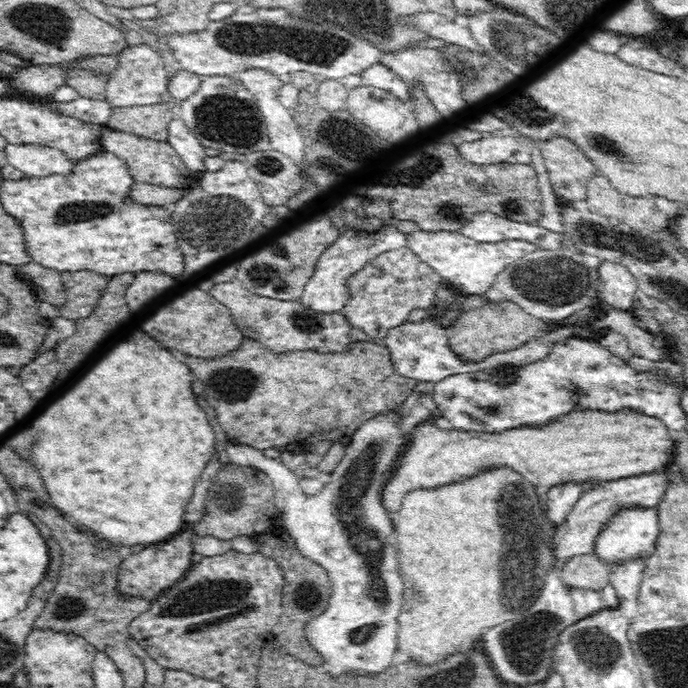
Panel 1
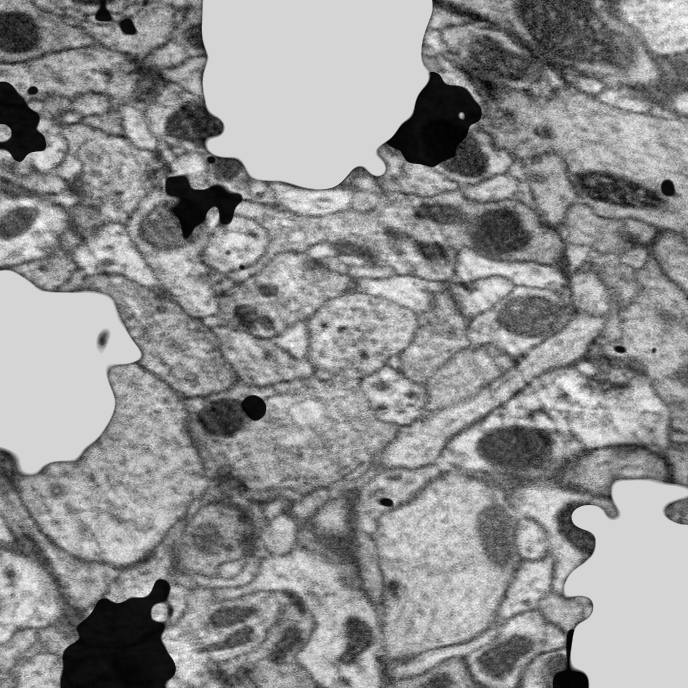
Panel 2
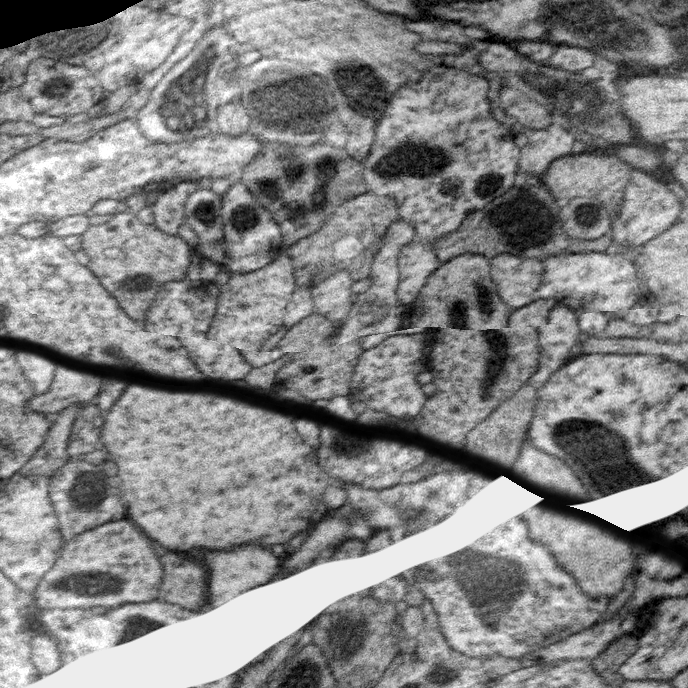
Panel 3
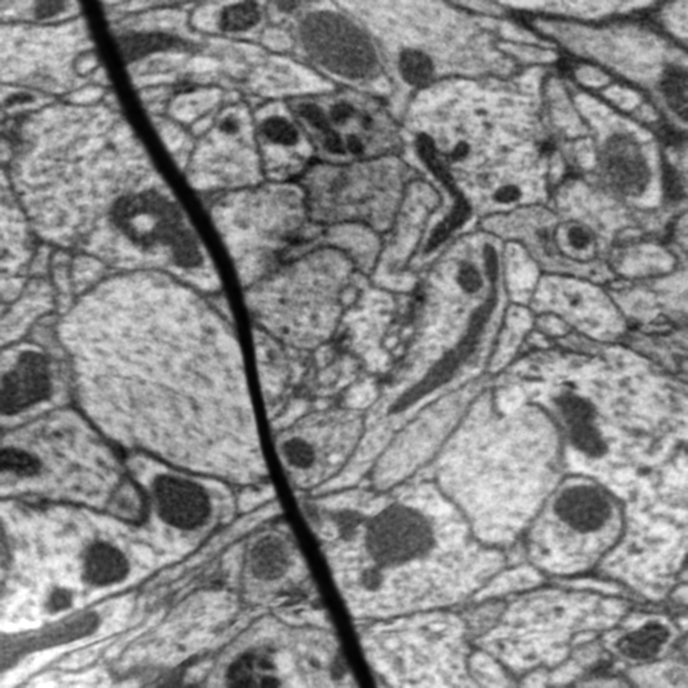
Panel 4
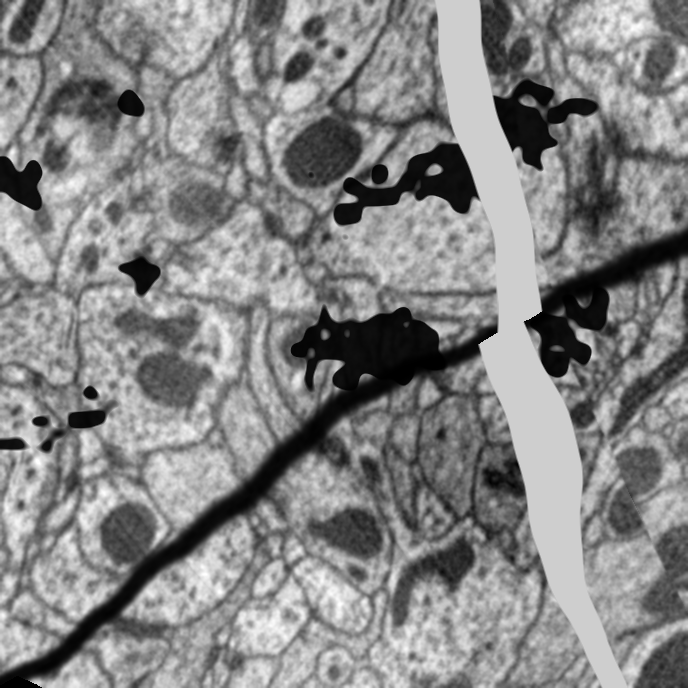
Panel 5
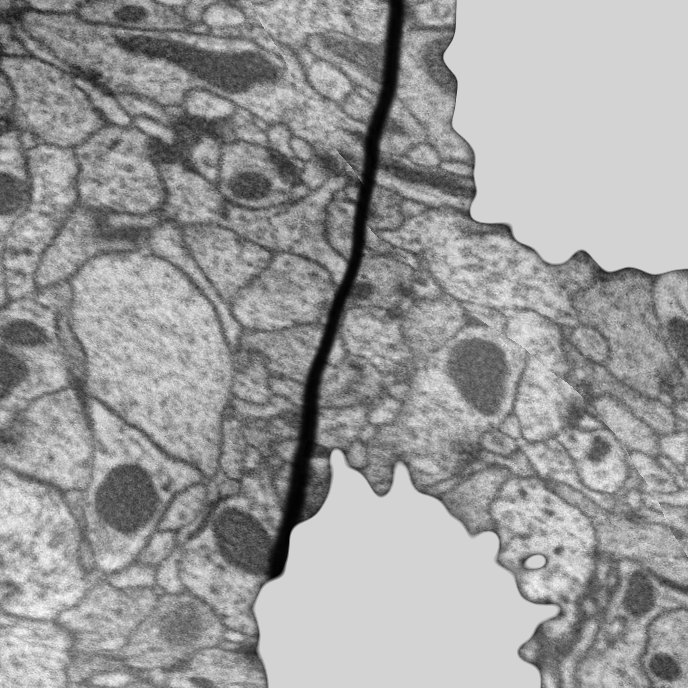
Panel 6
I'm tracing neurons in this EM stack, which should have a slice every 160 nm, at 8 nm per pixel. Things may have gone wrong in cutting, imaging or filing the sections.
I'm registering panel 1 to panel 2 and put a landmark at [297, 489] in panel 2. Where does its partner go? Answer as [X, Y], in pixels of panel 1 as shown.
[322, 456]

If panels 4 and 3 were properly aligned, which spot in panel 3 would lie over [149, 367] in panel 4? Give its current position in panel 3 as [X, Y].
[190, 442]

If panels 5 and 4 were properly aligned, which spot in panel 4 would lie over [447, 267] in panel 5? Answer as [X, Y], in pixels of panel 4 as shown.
[209, 325]

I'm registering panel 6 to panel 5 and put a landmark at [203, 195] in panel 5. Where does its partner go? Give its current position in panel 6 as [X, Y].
[170, 605]

